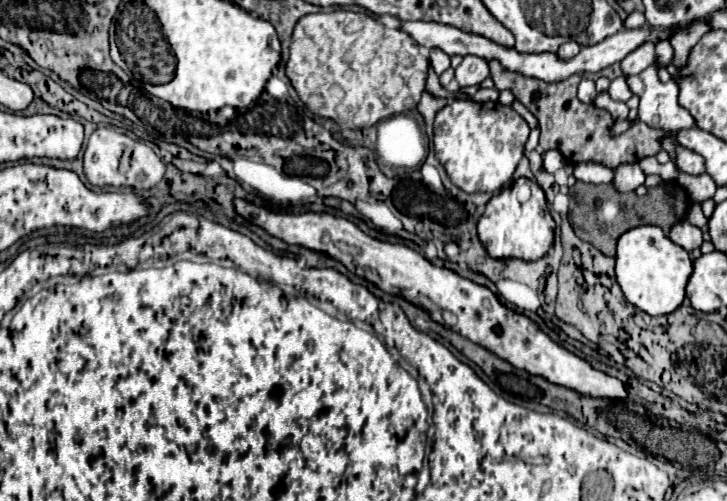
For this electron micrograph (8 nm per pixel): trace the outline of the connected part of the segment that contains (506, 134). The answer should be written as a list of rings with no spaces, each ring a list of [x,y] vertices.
[[[456,98],[436,114],[432,142],[434,154],[452,184],[464,192],[496,192],[512,180],[512,174],[524,154],[528,134],[530,126],[510,106],[500,102],[480,104],[470,98]]]

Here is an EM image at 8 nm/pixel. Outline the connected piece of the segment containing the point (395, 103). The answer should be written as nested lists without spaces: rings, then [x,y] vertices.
[[[338,8],[326,14],[306,14],[296,22],[286,76],[310,112],[334,120],[340,128],[354,130],[368,128],[382,118],[412,110],[424,92],[428,66],[428,58],[422,54],[420,46],[404,30],[390,30],[366,12]]]

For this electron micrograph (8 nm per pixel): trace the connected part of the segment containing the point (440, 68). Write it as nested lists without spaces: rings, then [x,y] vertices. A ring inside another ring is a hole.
[[[440,48],[430,50],[430,62],[432,62],[436,74],[442,74],[446,68],[450,68],[450,56],[446,52],[440,52]]]

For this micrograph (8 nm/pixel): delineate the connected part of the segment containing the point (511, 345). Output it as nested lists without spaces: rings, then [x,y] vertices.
[[[236,198],[234,208],[248,222],[262,226],[272,236],[288,242],[300,244],[316,252],[326,252],[334,260],[342,262],[356,276],[374,282],[380,290],[388,294],[404,296],[408,302],[424,308],[436,322],[450,326],[454,332],[464,338],[484,346],[494,352],[502,360],[510,362],[518,370],[526,370],[528,374],[542,376],[552,384],[570,388],[580,396],[604,398],[604,400],[626,400],[628,390],[618,380],[596,368],[592,368],[586,360],[558,346],[550,336],[546,336],[536,322],[526,318],[524,314],[516,314],[508,310],[486,286],[474,284],[468,278],[462,278],[450,268],[434,266],[424,256],[414,252],[404,244],[380,242],[362,234],[362,230],[349,220],[326,214],[326,212],[304,212],[304,214],[278,214],[270,212],[264,206],[250,204],[246,200]]]

